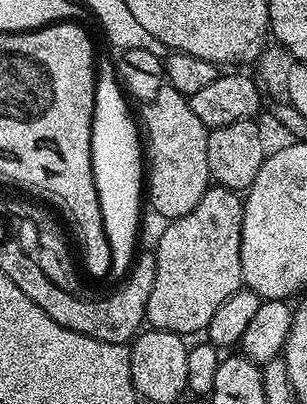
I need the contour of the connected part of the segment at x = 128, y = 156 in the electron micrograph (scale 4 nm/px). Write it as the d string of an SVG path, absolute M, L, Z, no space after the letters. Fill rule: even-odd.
M101 62L96 72L92 114L92 172L94 185L98 189L98 201L102 205L106 241L112 254L111 274L117 277L123 276L132 266L138 251L136 230L140 227L140 199L142 203L142 184L146 179L146 167L142 162L142 135L137 120L135 123L128 112L127 102L126 92L116 78L115 66L111 62Z

